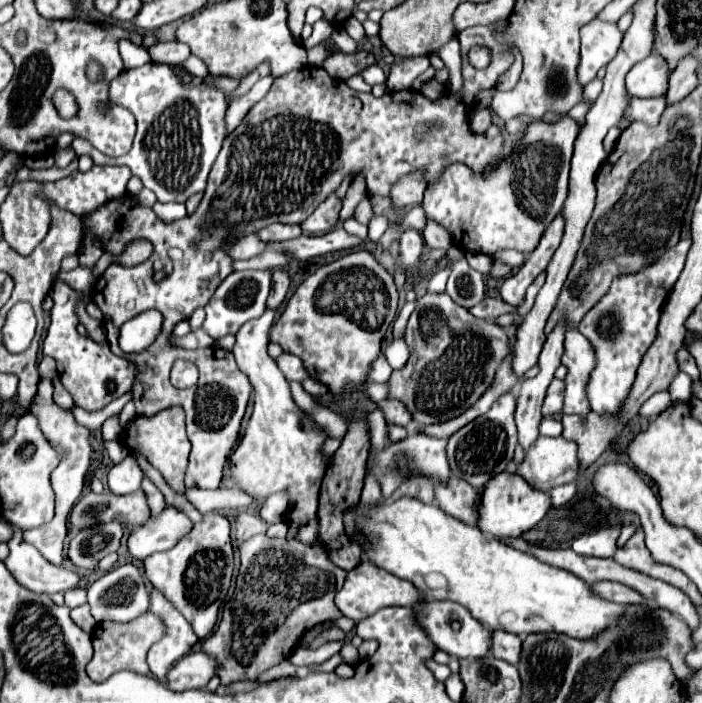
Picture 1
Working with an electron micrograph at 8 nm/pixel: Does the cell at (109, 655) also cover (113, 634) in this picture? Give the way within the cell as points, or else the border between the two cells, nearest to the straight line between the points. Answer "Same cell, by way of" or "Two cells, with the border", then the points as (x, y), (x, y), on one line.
Same cell, by way of (112, 645)

